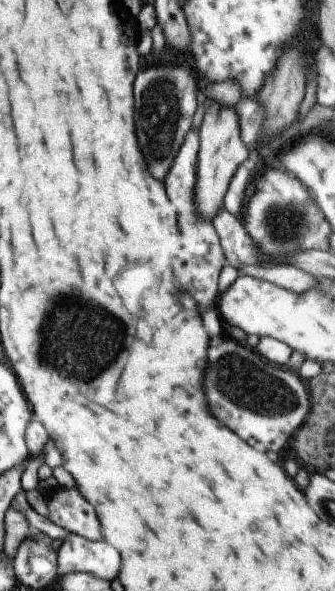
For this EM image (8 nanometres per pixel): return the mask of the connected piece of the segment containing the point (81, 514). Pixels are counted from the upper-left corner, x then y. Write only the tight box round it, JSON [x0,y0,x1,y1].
[43,487,102,541]

